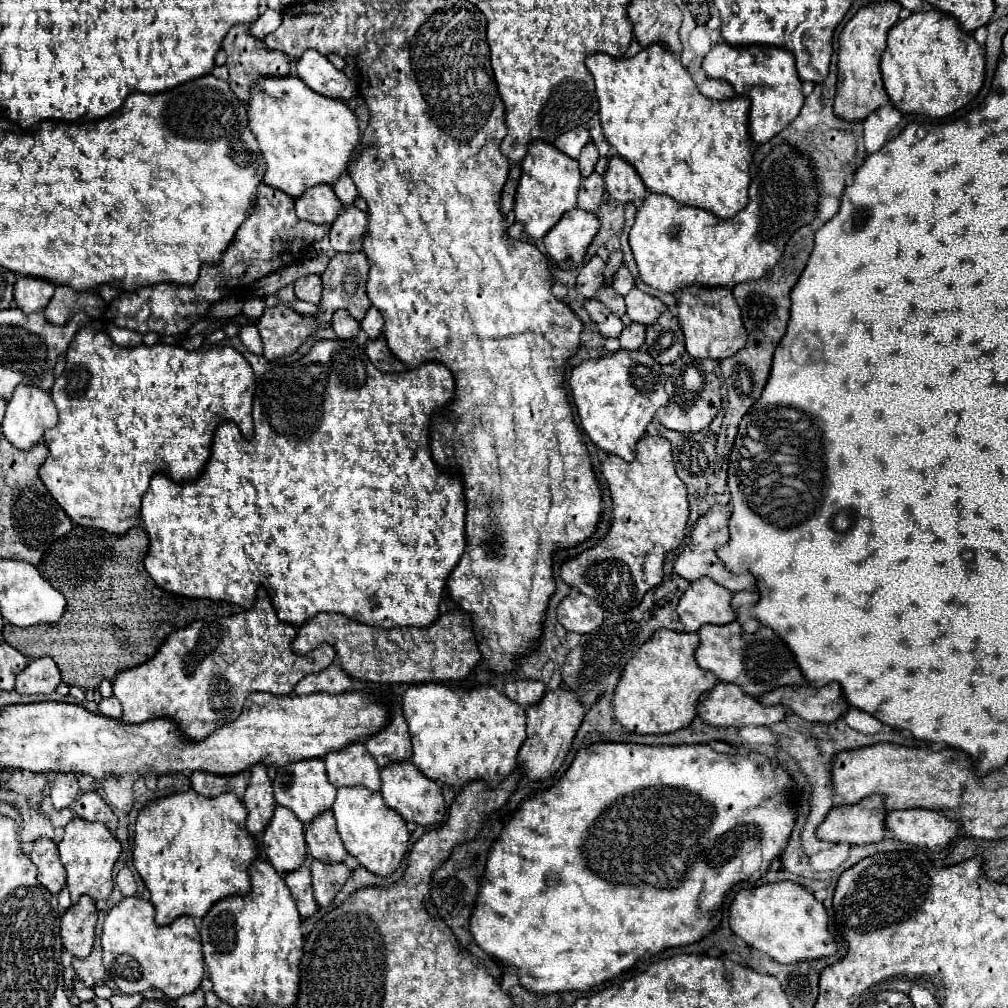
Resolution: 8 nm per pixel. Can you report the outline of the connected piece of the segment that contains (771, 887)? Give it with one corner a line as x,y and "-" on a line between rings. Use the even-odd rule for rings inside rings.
775,881
737,891
729,907
729,925
749,947
759,949
777,963
799,963
837,951
837,943
827,929
827,911
823,903
793,881

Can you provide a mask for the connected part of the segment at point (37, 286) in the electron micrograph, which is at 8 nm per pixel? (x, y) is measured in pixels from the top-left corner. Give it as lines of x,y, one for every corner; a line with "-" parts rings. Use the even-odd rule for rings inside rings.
19,275
15,283
15,303
23,313
35,313
47,307
53,291
53,283
41,283
41,279
25,279

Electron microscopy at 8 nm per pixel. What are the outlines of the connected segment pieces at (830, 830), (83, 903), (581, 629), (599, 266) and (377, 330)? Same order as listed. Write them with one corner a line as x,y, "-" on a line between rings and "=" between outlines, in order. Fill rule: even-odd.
879,795
867,797
855,805
833,807
815,829
815,837
849,845
877,843
885,837
885,815
887,809
=
81,895
79,903
71,905
61,917
61,939
73,957
87,957
95,939
97,909
91,897
=
575,593
567,595
557,607
557,621
575,633
591,633
603,621
603,609
597,601
=
599,255
591,257
581,267
581,271
577,275
577,291
583,299
593,299
595,297
599,285
605,281
603,279
603,267
605,267
605,261
=
371,307
367,311
367,315
363,317
363,321
361,321
361,327
369,335
369,339
379,337
381,335
381,329
383,329
383,317
381,317
381,313
375,307

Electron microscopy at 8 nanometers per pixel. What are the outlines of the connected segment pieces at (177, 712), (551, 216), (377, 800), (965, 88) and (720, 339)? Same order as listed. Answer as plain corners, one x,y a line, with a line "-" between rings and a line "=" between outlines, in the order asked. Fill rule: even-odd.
259,587
255,605
241,613
221,617
215,621
193,621
189,627
173,633
159,647
157,655
143,665
121,671
113,681
113,695
123,705
123,721
125,723
143,723
155,717
171,717
179,723
181,731
189,739
203,739
211,731
239,717
241,707
249,693
267,691
273,695
289,695
295,685
309,673
319,673
335,661
333,645
325,643
319,649
313,649
309,655
297,655
291,651
291,641
295,637
295,627
291,623
283,623
269,595
=
537,141
529,143
529,153
521,161
521,179
515,193
515,219
525,225
525,235
541,239
559,219
563,213
575,209
577,205
577,191
579,191
579,163
569,159
563,151
557,151
551,143
=
339,787
333,803
333,815
337,819
337,831
345,849
357,857
363,867
381,877
391,875
399,867
409,845
409,829
405,819
387,807
379,793
365,787
=
937,9
913,11
889,31
887,49
881,59
881,75
893,107
897,107
901,113
945,117
965,107
979,93
985,77
985,49
973,39
971,33
961,31
959,23
951,15
945,15
=
683,287
677,293
677,309
677,319
685,335
685,347
693,359
725,359
735,355
747,341
739,305
735,303
731,289
727,287

